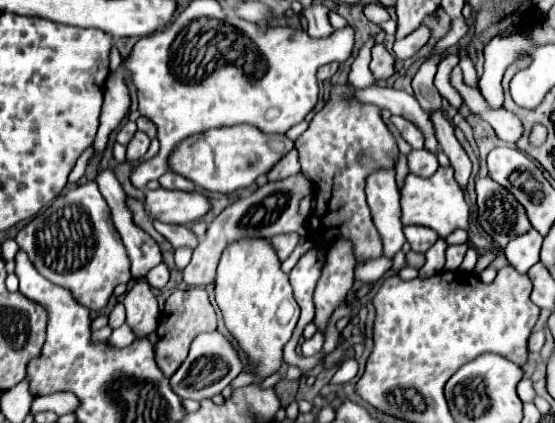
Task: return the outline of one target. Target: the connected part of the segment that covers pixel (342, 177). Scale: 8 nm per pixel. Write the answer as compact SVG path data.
M337 85L331 91L329 105L323 107L311 119L307 131L303 131L297 137L295 147L299 151L301 171L313 181L313 191L315 191L315 197L317 197L317 207L309 217L309 229L311 229L311 235L315 237L317 245L311 251L307 251L289 273L289 281L291 281L291 287L293 287L293 297L297 301L297 305L301 307L301 317L297 321L293 337L289 339L289 343L283 349L283 359L285 359L287 365L299 367L304 374L311 371L326 354L336 348L339 331L335 323L341 317L349 317L351 309L353 309L351 301L347 299L345 303L341 303L333 311L333 315L331 315L331 319L327 323L323 349L317 354L316 358L309 359L309 357L299 357L297 355L295 347L297 347L297 343L301 339L303 327L307 323L311 323L313 317L315 317L313 291L315 291L317 279L321 277L321 271L323 271L323 265L325 265L325 259L327 259L327 249L335 239L345 237L345 239L353 241L357 261L383 255L381 237L379 237L379 233L377 233L377 229L373 225L371 211L369 211L367 201L365 201L365 177L371 171L379 169L379 167L395 167L399 149L397 149L397 143L395 143L391 131L383 123L379 109L373 107L373 105L357 103L351 97L351 91L349 91L347 85Z

